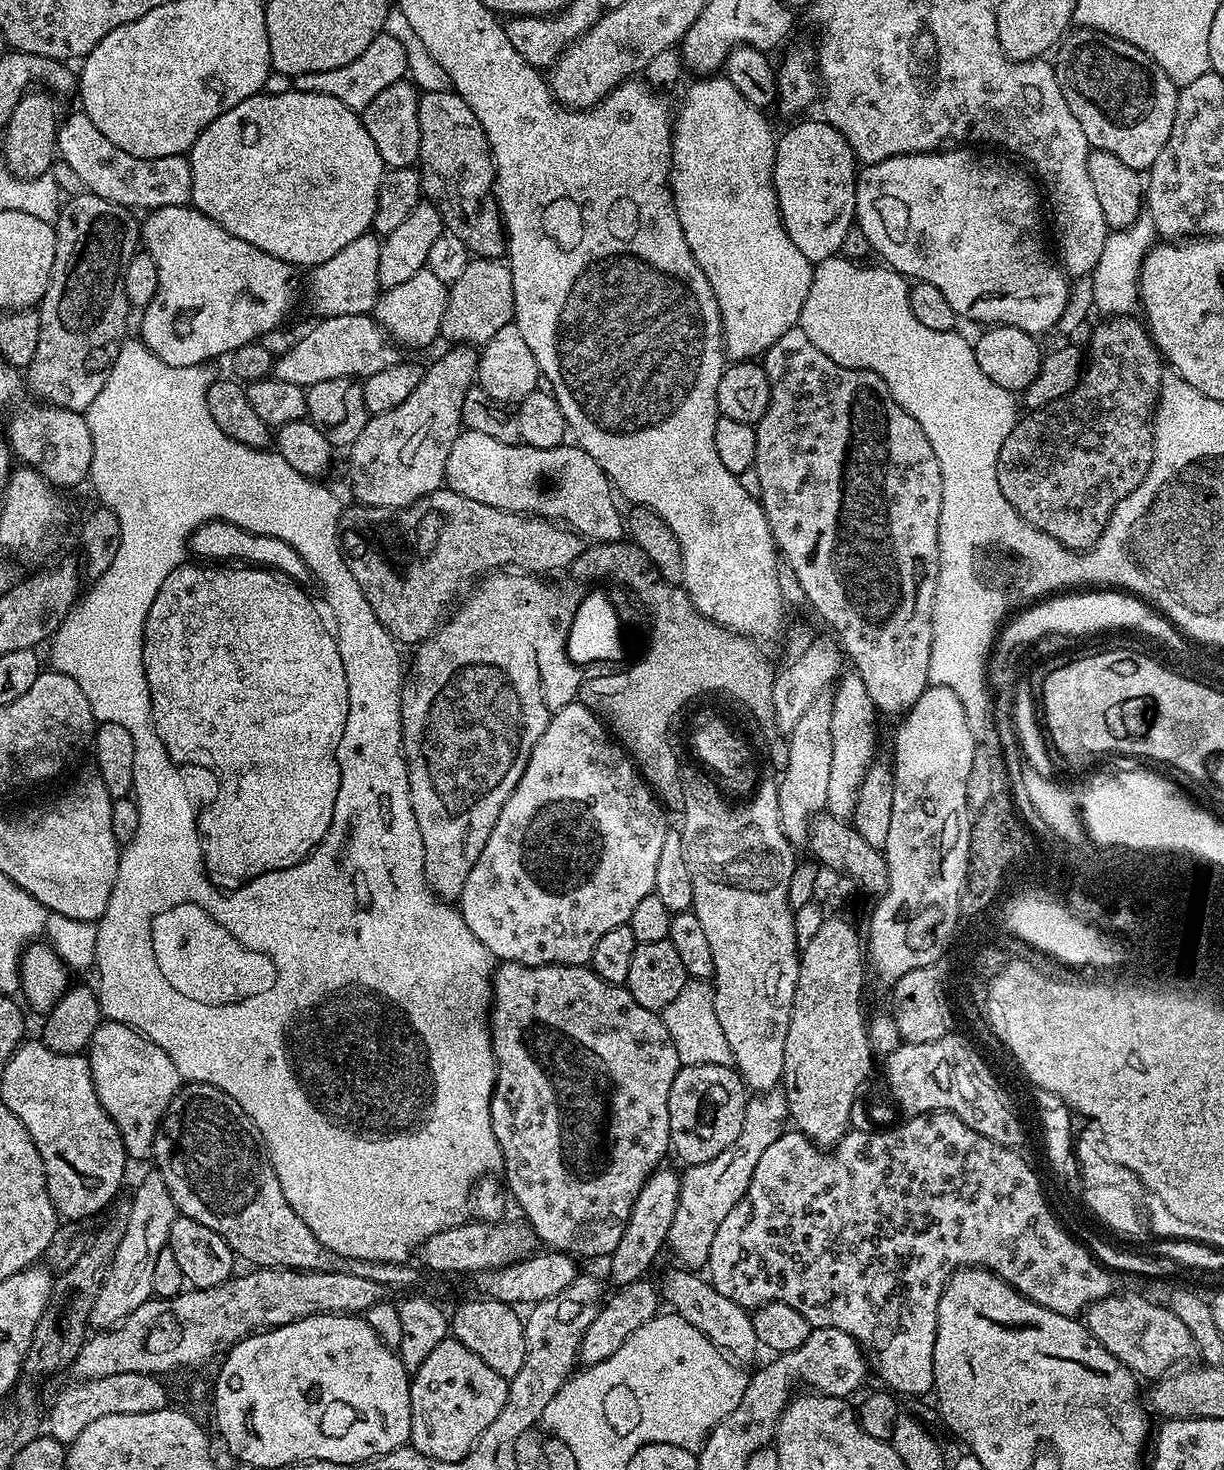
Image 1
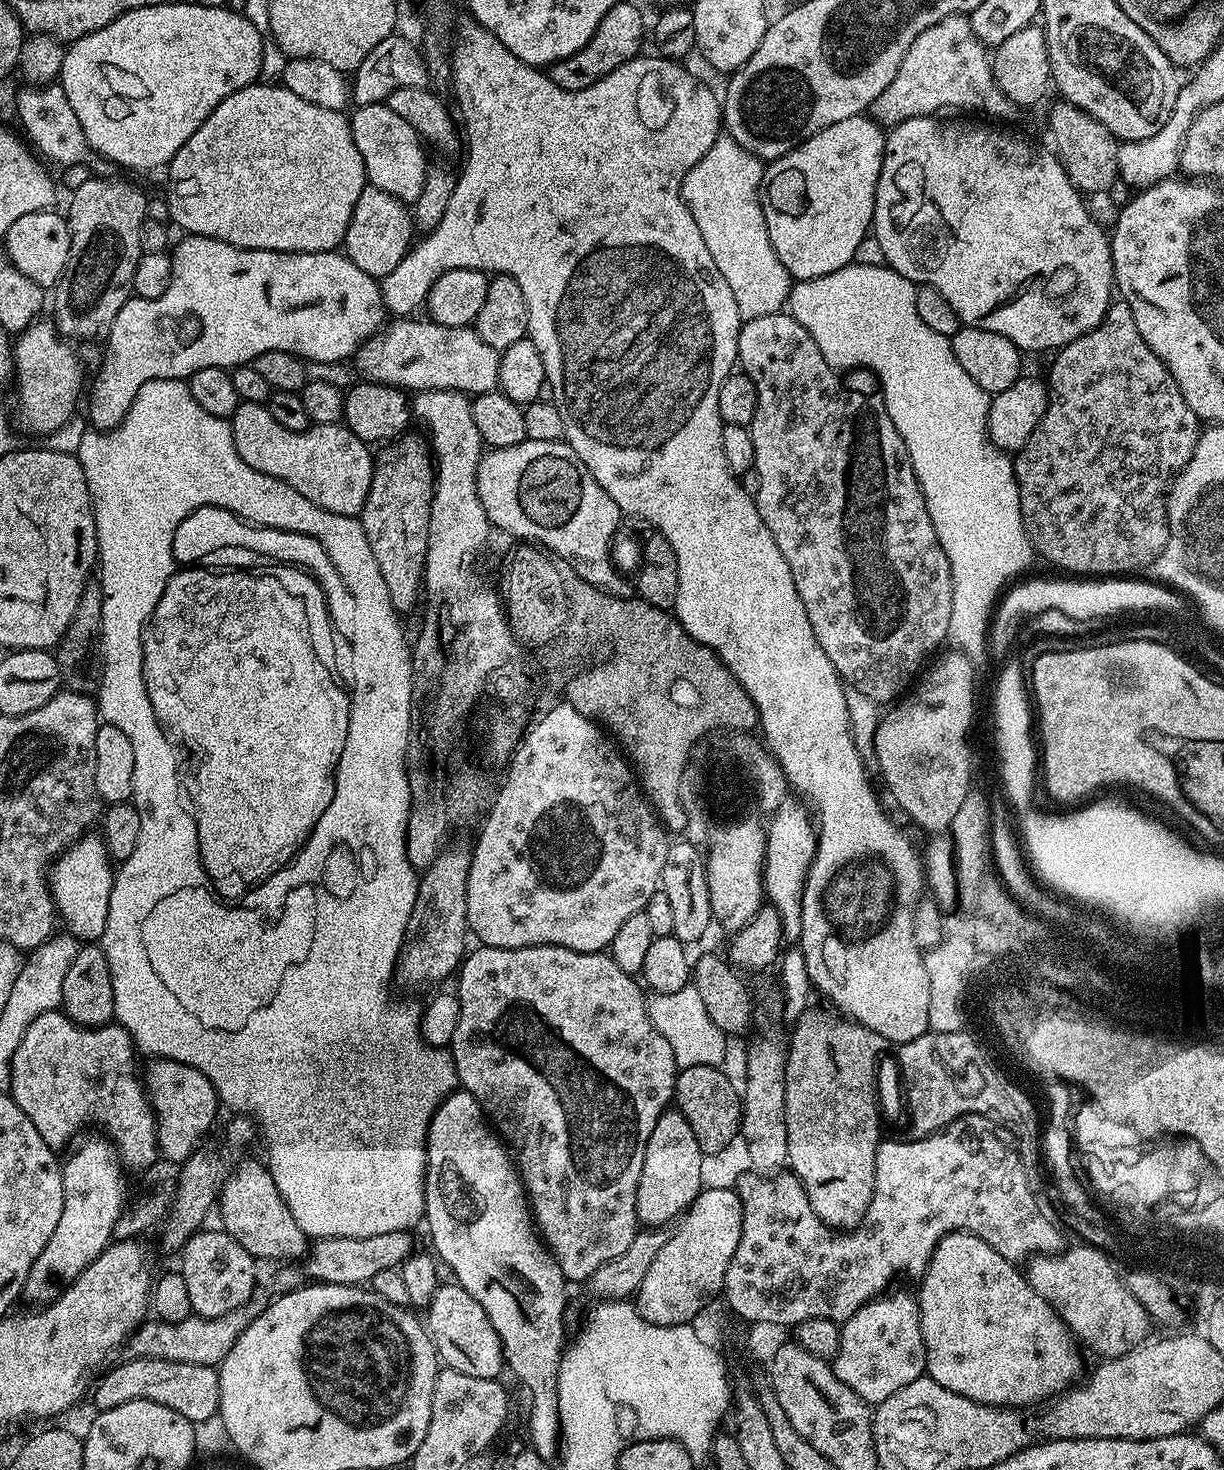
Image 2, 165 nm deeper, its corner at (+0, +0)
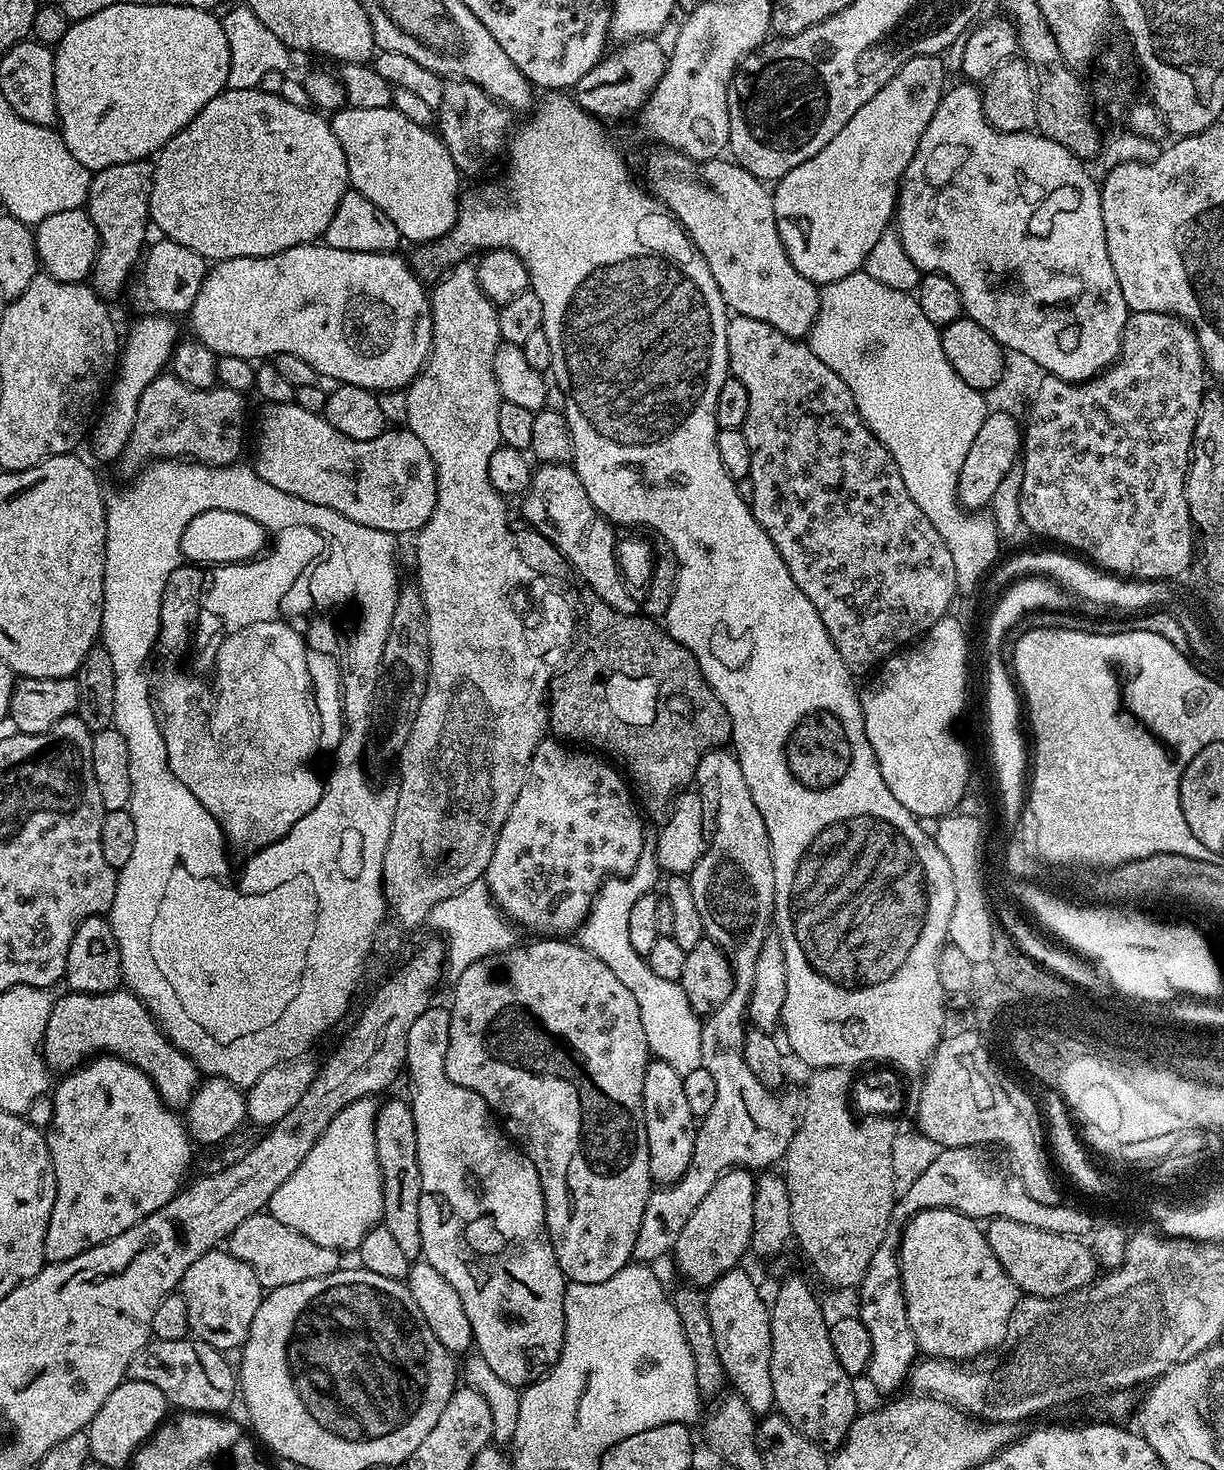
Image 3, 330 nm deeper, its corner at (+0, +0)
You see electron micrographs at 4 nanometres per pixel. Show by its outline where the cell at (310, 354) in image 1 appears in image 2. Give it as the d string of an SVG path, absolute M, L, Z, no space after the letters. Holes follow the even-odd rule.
M396 318L387 326L380 329L376 335L365 340L356 349L354 363L361 372L365 381L373 384L390 384L394 388L409 390L413 393L433 392L434 390L450 390L451 392L463 392L473 397L481 396L484 392L497 391L500 379L500 352L497 349L486 346L482 338L478 338L475 327L455 328L454 326L442 326L432 323L431 319L416 320L420 318Z

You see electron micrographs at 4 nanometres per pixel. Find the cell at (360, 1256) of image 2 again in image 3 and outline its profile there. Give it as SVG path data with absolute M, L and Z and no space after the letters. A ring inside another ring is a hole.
M267 1211L256 1212L246 1218L246 1222L241 1222L228 1236L226 1251L254 1270L264 1290L290 1286L290 1282L306 1282L306 1278L322 1278L331 1272L340 1271L342 1267L341 1253L337 1249L310 1242L310 1238L298 1234L298 1230L282 1226L282 1222L278 1222L278 1218Z

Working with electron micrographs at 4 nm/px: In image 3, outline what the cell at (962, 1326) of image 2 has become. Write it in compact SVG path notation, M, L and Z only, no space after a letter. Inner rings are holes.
M931 1208L922 1210L909 1224L904 1227L904 1235L900 1238L900 1277L902 1278L902 1290L906 1298L906 1314L910 1318L910 1330L914 1330L916 1347L925 1357L933 1360L951 1360L953 1362L972 1362L985 1354L992 1354L1003 1340L1010 1336L1012 1315L1017 1304L1022 1299L1022 1293L1012 1279L1002 1270L998 1258L994 1258L994 1250L990 1250L985 1229L977 1221L963 1216L961 1212L955 1212L949 1208Z

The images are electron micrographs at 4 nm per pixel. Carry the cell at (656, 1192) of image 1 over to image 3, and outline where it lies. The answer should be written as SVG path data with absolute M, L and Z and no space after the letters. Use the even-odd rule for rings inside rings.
M653 1059L646 1070L642 1086L642 1102L646 1122L646 1142L650 1154L650 1174L657 1185L676 1184L690 1166L698 1127L697 1117L693 1116L690 1105L686 1102L683 1076L678 1074L678 1070L674 1070L674 1066Z

